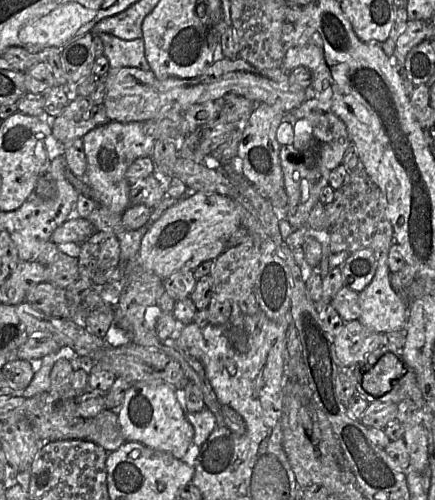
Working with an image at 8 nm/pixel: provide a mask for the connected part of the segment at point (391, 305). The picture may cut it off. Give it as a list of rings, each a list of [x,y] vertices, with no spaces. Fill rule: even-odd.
[[[388,252],[376,254],[376,259],[375,276],[359,293],[359,321],[368,329],[385,334],[405,328],[406,305],[391,285]]]

